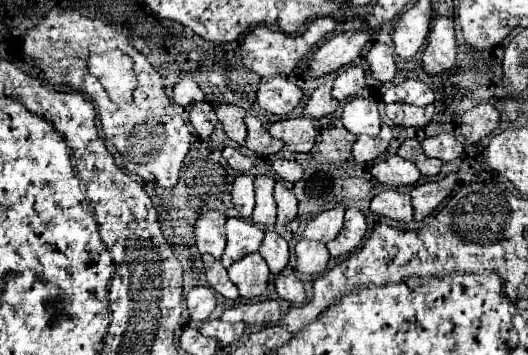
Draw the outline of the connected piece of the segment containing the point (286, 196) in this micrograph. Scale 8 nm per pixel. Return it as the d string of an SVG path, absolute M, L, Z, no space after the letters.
M282 180L276 182L276 188L274 188L274 198L276 198L276 204L278 204L278 224L280 226L286 226L288 222L292 222L296 218L296 212L298 212L298 200L296 196L284 186Z

